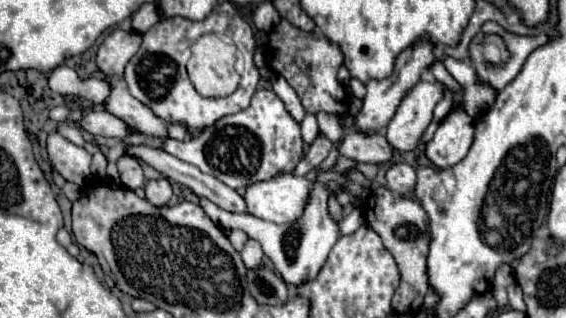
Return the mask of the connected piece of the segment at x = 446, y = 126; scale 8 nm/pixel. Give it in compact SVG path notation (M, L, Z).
M459 110L449 112L435 132L435 136L425 144L425 156L437 168L451 168L467 156L473 142L473 118Z

